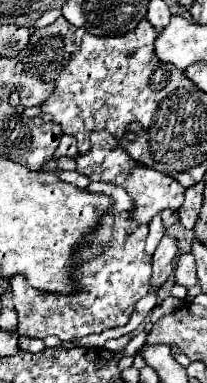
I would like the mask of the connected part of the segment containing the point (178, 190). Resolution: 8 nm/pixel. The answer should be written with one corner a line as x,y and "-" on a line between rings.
92,131
90,133
90,151
78,153
76,159
76,171
86,175
90,181
106,181
118,187
124,187
128,195
134,201
134,209
130,211
130,219
134,223
150,223
154,215
158,215
164,209
176,211
184,203
184,187
174,181
170,175
162,175
158,171
152,171
144,167
142,163
136,163
130,159
130,155
120,147
120,143
106,131

